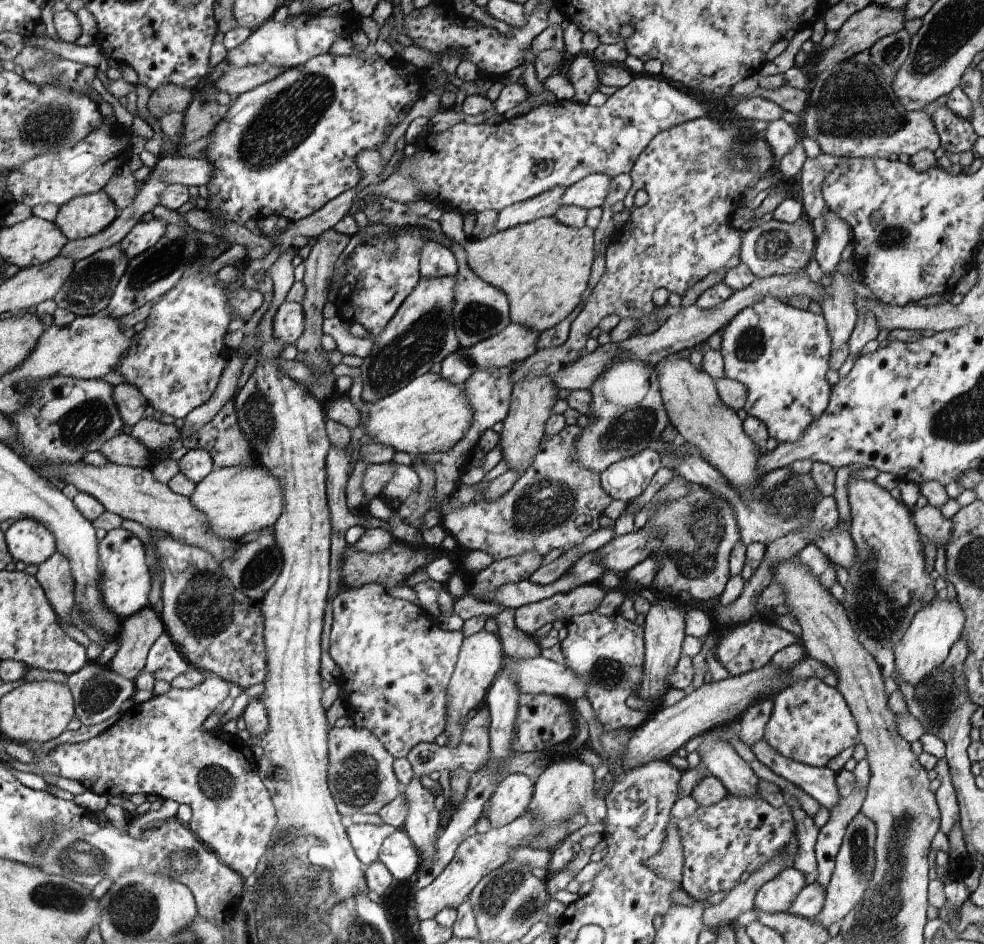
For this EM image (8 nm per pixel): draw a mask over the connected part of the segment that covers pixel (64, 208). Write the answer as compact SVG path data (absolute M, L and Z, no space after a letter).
M98 190L62 205L54 221L68 239L85 239L107 229L115 221L116 214L111 196L107 191Z

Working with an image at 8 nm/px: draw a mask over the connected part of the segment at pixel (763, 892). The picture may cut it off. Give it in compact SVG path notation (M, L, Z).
M793 866L781 870L757 890L754 910L766 914L787 912L805 886L806 880L800 870Z

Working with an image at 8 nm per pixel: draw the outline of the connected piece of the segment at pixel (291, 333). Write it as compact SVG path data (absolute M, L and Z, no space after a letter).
M284 301L273 319L273 337L285 344L295 344L303 336L306 323L301 304Z

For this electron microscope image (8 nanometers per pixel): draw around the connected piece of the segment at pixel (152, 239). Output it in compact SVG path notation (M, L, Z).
M156 217L148 222L138 222L122 239L122 250L130 258L146 252L148 248L152 248L166 234L166 226L167 223L164 220Z

